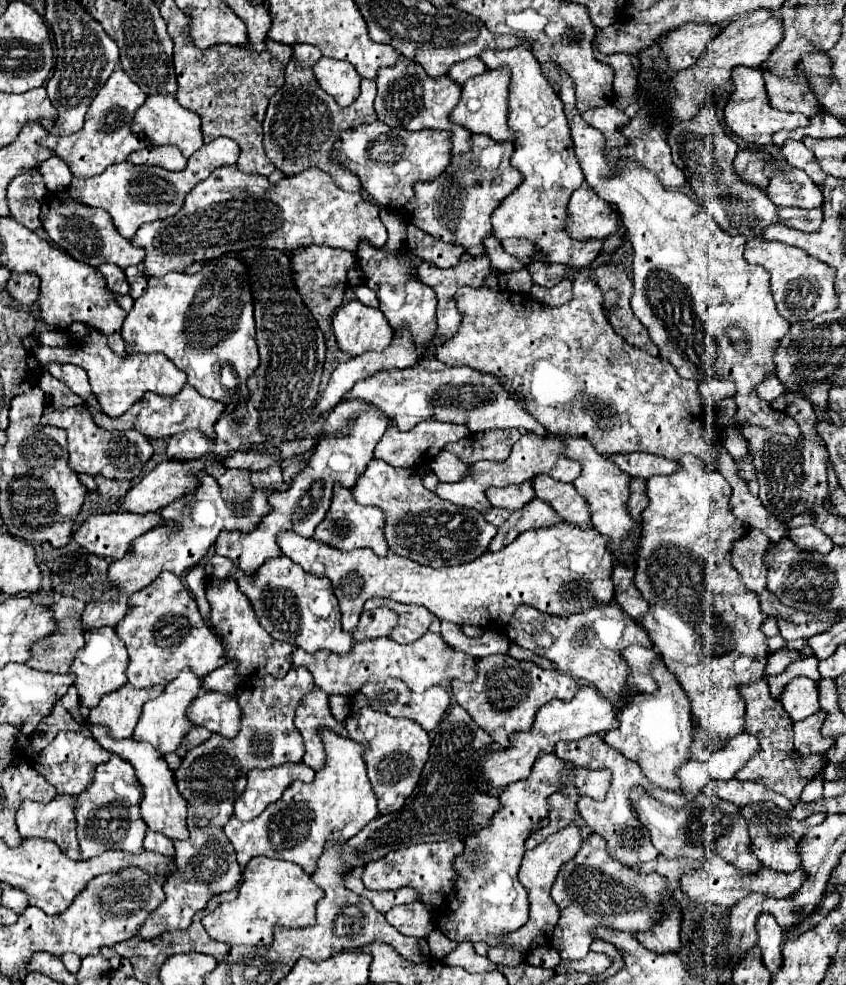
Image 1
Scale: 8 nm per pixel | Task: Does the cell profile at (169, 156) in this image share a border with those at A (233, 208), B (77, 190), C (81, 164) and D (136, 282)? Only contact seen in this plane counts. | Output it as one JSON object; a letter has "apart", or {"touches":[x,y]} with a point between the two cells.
{"A":"apart","B":{"touches":[159,166]},"C":{"touches":[135,151]},"D":"apart"}

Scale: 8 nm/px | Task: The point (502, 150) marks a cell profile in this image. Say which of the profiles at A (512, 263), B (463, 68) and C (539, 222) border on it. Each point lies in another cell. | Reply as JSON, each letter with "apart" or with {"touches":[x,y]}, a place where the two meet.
{"A":{"touches":[484,240]},"B":"apart","C":{"touches":[510,192]}}

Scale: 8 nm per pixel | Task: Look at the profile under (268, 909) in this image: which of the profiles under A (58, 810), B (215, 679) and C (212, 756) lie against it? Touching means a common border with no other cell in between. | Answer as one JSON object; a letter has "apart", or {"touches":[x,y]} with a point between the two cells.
{"A":"apart","B":"apart","C":{"touches":[240,878]}}

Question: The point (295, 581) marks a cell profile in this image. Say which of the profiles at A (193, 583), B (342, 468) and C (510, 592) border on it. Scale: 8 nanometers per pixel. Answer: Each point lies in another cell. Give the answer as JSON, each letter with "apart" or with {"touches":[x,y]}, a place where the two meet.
{"A":{"touches":[205,573]},"B":{"touches":[242,570]},"C":{"touches":[330,585]}}

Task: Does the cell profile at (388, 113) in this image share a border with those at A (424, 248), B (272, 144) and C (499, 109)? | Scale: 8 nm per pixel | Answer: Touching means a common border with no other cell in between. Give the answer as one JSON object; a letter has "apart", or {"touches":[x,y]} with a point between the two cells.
{"A":"apart","B":{"touches":[374,99]},"C":{"touches":[451,111]}}

